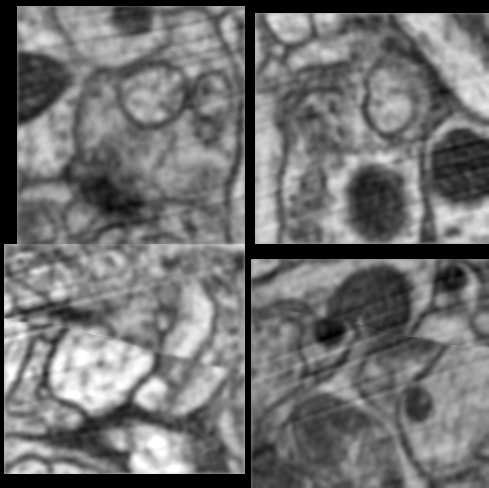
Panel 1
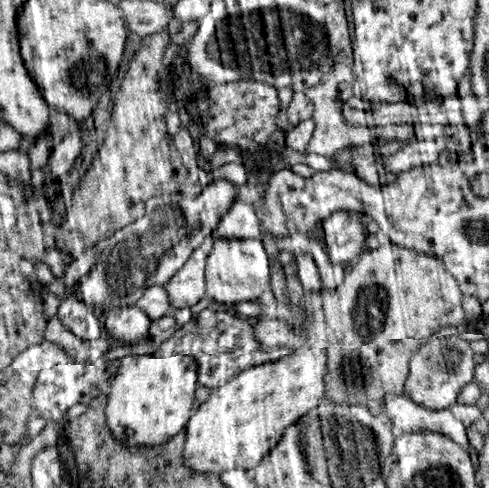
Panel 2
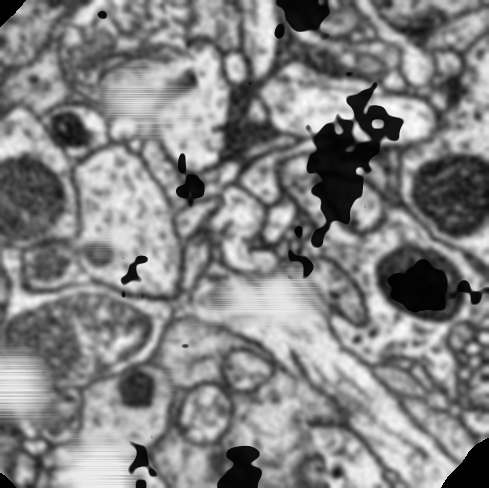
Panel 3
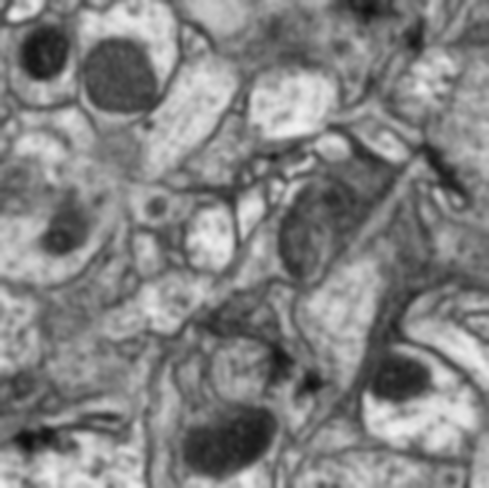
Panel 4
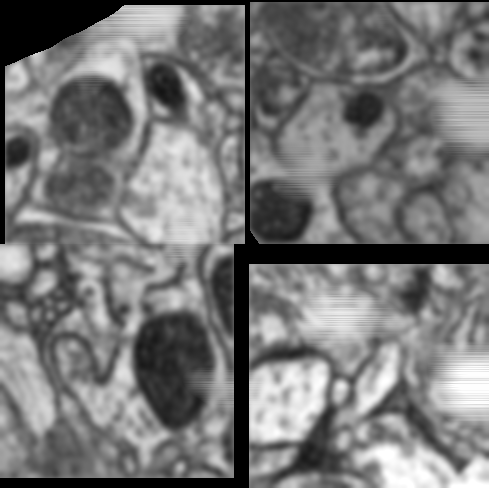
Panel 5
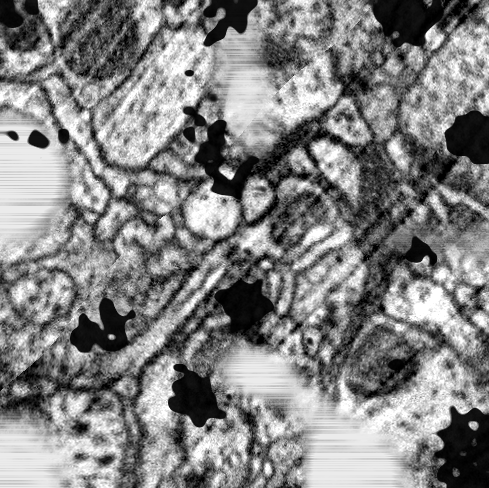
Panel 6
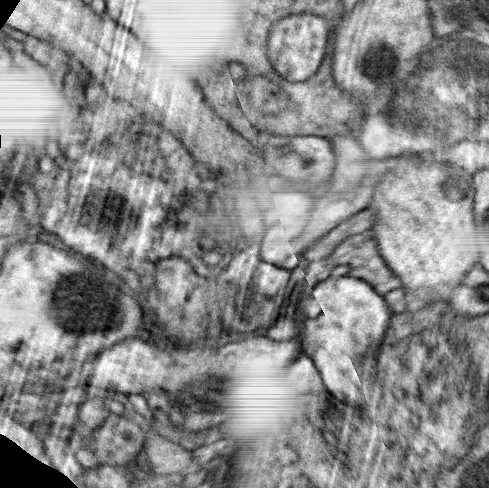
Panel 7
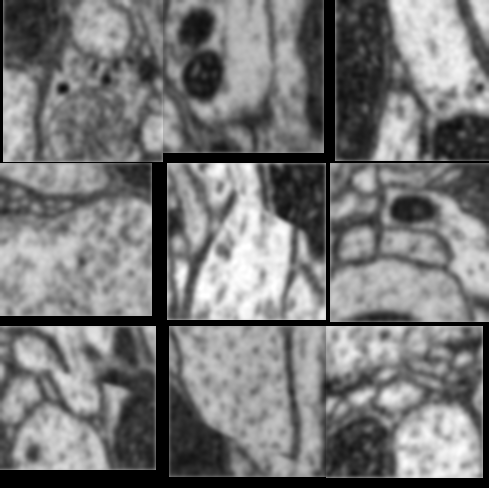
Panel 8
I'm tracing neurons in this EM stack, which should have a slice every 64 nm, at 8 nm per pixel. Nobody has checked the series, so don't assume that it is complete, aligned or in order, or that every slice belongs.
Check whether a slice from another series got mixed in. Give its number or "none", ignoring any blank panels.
8

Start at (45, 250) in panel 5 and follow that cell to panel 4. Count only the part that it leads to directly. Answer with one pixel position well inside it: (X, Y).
(250, 206)

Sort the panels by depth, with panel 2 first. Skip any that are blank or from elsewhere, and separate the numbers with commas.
2, 4, 6, 7, 1, 3, 5

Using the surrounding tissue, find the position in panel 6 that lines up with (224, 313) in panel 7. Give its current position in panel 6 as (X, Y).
(316, 236)

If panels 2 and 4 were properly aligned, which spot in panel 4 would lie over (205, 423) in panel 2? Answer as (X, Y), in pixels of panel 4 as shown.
(229, 83)

